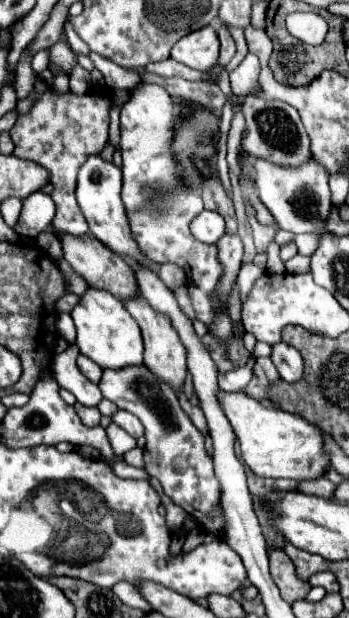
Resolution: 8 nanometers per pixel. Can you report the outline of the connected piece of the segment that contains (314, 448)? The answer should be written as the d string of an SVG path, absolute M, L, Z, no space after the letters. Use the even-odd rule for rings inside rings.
M220 392L220 402L224 406L224 414L230 420L234 434L240 440L242 446L242 458L250 466L250 470L262 478L290 478L290 480L316 480L320 476L326 476L330 468L330 454L326 452L326 440L322 430L308 422L306 418L298 414L290 414L278 408L264 408L258 400L246 396L244 392Z

